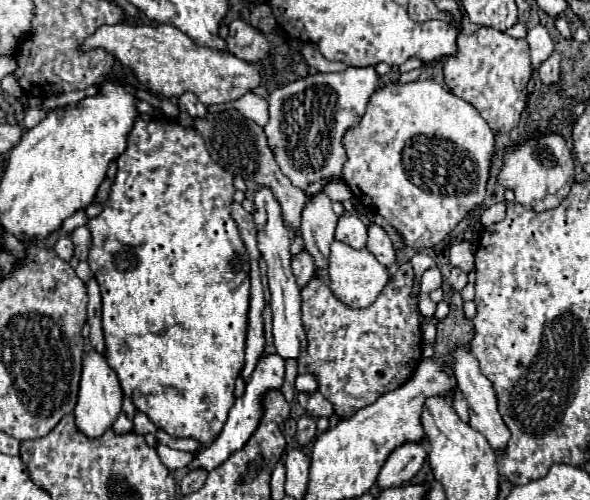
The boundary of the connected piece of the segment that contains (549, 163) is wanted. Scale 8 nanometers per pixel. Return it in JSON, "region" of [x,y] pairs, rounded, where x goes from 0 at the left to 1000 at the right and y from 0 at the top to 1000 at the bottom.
{"region":[[[922,270],[915,278],[895,278],[881,290],[858,298],[854,334],[844,350],[844,366],[858,378],[868,378],[875,406],[902,422],[925,422],[946,414],[956,394],[966,386],[973,366],[973,318],[949,270]]]}

